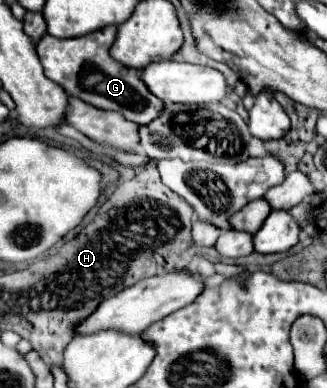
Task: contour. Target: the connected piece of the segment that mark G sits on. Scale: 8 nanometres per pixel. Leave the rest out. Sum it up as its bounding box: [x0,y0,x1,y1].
[38,25,164,125]

